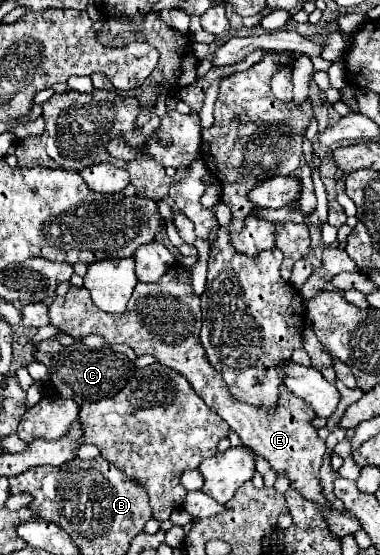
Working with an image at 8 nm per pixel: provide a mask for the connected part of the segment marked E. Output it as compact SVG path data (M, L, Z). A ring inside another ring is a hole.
M174 265L158 283L138 283L136 289L134 289L134 295L130 297L130 303L128 303L128 311L122 313L122 315L110 315L110 313L104 313L100 311L92 299L90 299L90 293L86 289L80 289L80 287L70 287L70 291L64 295L64 297L56 297L54 303L50 305L50 323L56 325L62 333L70 335L70 337L86 337L86 335L100 335L104 337L106 343L114 345L114 343L120 343L120 345L128 345L136 351L136 355L152 355L158 363L166 365L166 367L172 367L172 369L178 369L180 375L184 375L190 385L194 387L194 391L204 399L204 403L214 411L218 413L228 425L230 429L234 429L242 443L250 449L254 449L258 455L262 455L276 473L284 473L288 479L290 479L290 487L296 489L304 499L312 501L318 509L322 509L322 515L330 527L330 533L334 533L336 537L344 537L344 535L354 535L358 529L360 529L360 523L358 519L352 515L352 513L340 513L332 507L332 503L324 497L322 493L322 485L320 485L320 465L322 465L322 457L324 457L324 441L318 437L316 433L316 427L312 425L312 419L316 417L314 409L310 409L310 405L306 405L306 401L302 401L302 397L290 393L290 389L286 389L286 385L280 385L280 393L278 393L278 403L276 403L276 409L274 409L274 415L272 413L266 413L264 409L258 409L254 405L246 405L238 399L232 397L232 393L226 389L226 383L222 381L222 375L208 363L208 357L200 345L200 327L202 327L202 311L200 311L200 297L194 293L192 289L192 279L190 279L190 271L184 269L182 265Z

